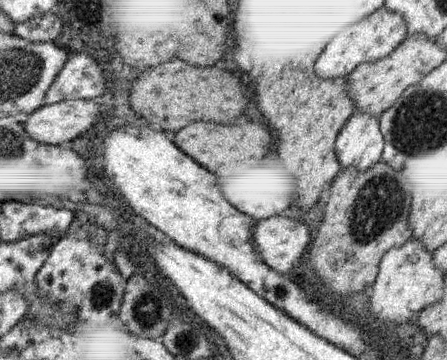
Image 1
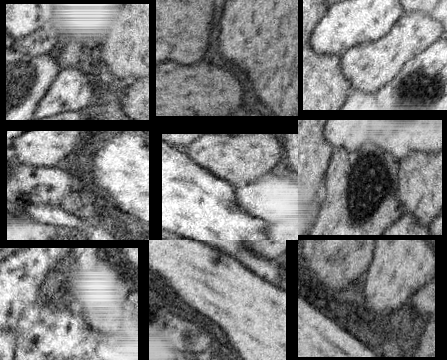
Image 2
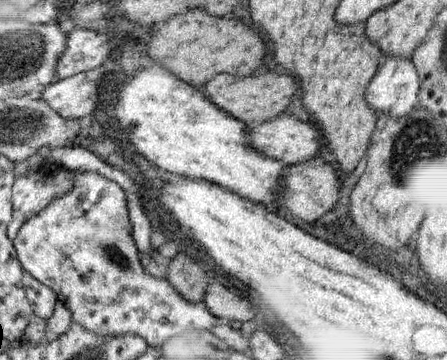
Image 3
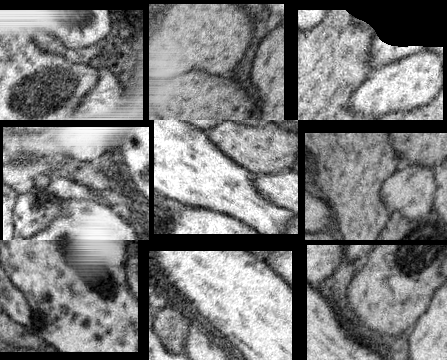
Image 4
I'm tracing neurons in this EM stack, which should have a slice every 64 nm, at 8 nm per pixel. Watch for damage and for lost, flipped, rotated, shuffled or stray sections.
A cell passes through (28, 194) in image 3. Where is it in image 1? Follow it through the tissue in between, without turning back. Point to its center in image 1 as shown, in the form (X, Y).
(17, 221)

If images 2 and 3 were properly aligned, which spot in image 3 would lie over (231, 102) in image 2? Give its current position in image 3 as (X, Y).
(260, 59)

